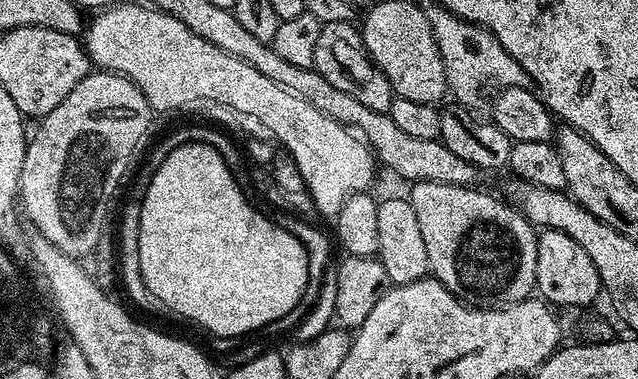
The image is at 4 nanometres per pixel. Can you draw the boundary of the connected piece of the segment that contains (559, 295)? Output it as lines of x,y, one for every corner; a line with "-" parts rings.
547,228
538,232
534,286
541,299
559,309
582,308
585,304
592,303
602,292
596,262
592,262
592,258
588,258
588,254
584,254
584,249
577,242
572,242
572,238
568,238
568,234
555,228

